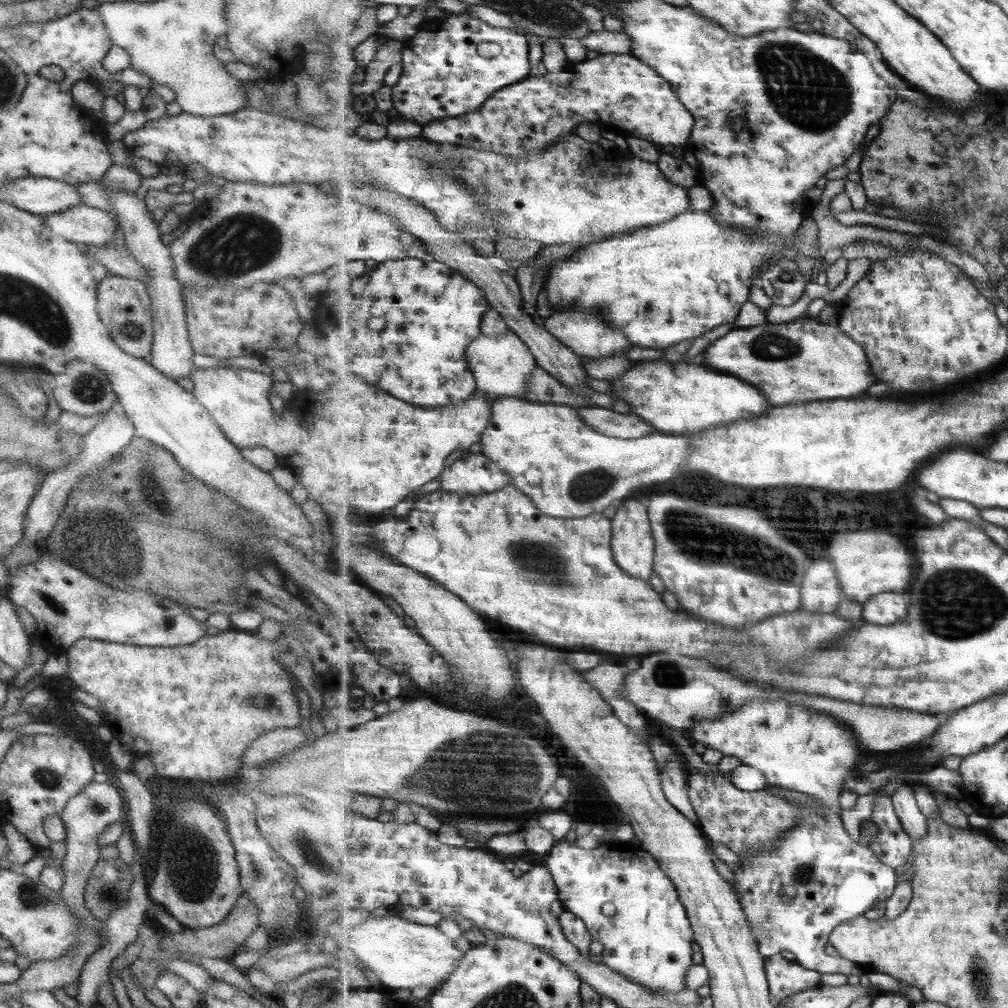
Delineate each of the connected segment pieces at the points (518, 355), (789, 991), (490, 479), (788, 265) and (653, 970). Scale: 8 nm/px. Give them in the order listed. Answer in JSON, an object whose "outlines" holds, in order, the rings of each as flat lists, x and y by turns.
{"outlines":[[[512,330,502,337,482,335,467,349,472,372,478,381,479,394,492,396,494,399,505,396,525,398,529,380,540,366,535,353,521,336]],[[792,955,767,957,767,971,771,993,778,1005,795,994,824,986,823,973,806,968]],[[483,452,468,453,441,475,441,488,462,497,498,492,514,482,507,470]],[[784,257,770,264,768,272,756,279,776,305,791,307,802,300,807,292,808,276,802,274,794,257]],[[562,841,557,842,543,863,555,876,559,899,566,910,583,918,594,940,605,946,602,962,630,980,662,994,689,988,689,972,695,965,695,928,675,881,664,872,663,865,651,852,642,846,623,847,622,842,608,842,586,849]]]}

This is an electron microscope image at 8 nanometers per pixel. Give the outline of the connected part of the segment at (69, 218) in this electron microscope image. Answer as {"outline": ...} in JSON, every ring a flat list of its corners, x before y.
{"outline":[[84,203,42,217,54,235,82,245,102,247,106,241,115,239,118,228,118,221,111,214]]}

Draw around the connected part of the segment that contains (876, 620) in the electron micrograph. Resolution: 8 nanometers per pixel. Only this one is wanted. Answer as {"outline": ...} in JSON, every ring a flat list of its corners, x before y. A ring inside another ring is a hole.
{"outline":[[885,592,874,596,865,605,864,620,872,624,893,625,907,620,910,602,906,594]]}

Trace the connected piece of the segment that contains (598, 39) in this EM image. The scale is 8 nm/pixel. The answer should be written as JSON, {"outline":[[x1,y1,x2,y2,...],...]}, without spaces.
{"outline":[[623,29,593,32,582,37,581,43,589,50,597,50,601,55,630,54,635,47,631,36]]}

